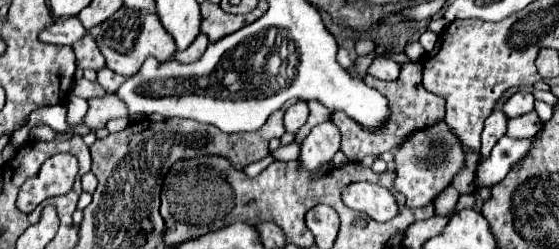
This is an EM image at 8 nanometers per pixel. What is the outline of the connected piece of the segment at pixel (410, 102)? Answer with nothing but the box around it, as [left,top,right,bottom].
[331,61,445,163]

